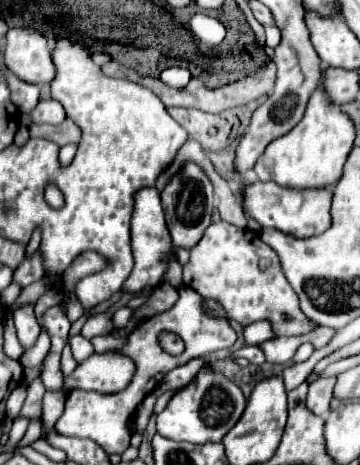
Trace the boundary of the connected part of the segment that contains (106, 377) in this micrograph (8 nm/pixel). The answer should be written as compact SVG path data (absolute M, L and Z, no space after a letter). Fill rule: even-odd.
M110 351L100 355L94 353L64 379L64 391L84 389L98 393L118 393L130 383L132 373L132 359Z

